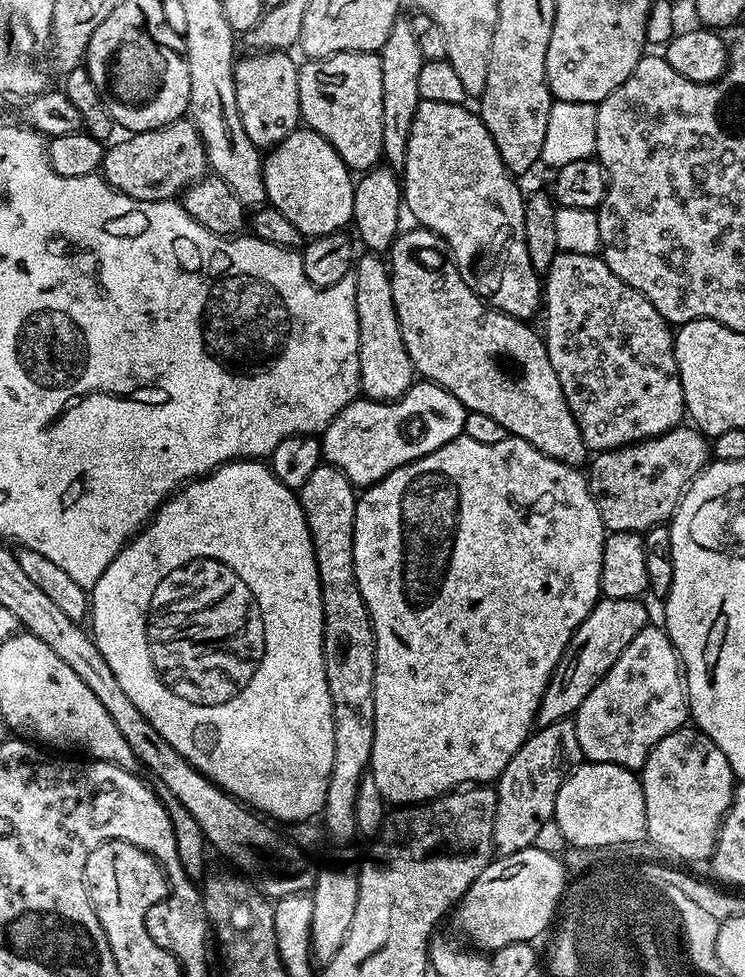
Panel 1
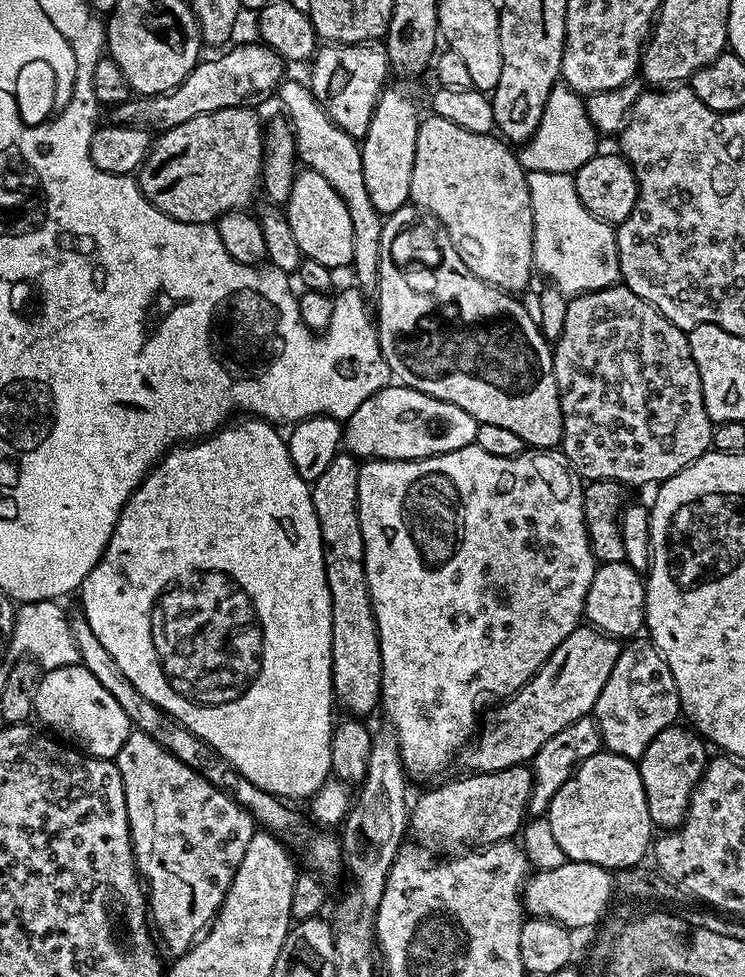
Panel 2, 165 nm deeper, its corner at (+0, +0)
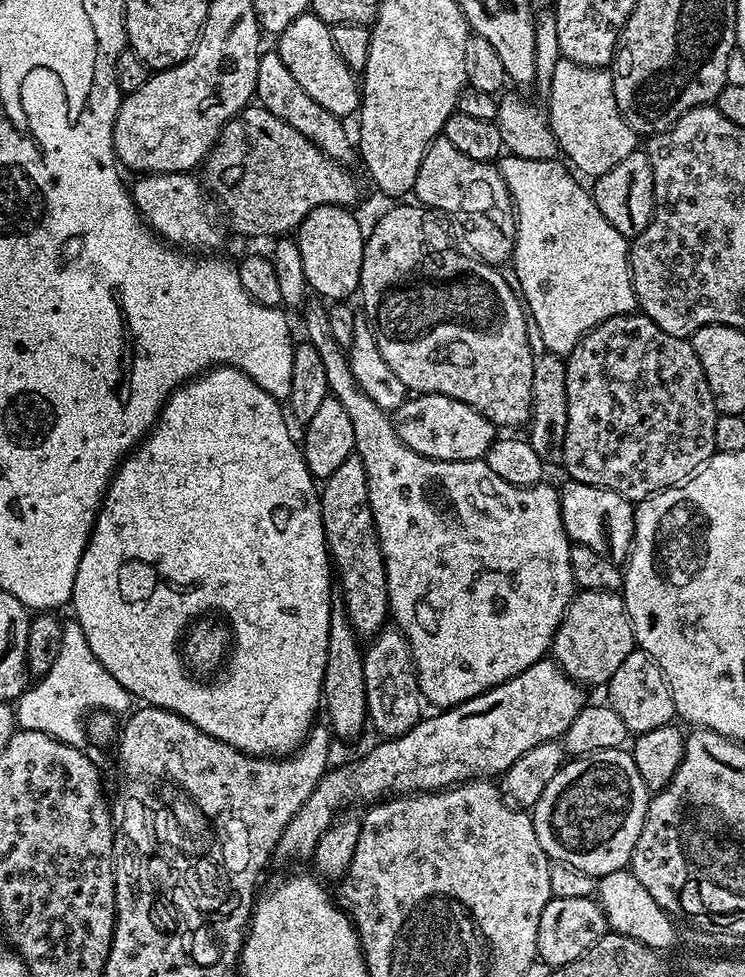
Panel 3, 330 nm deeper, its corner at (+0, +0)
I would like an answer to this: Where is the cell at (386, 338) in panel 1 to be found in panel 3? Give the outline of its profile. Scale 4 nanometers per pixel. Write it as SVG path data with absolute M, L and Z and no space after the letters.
M265 51L258 62L258 78L256 79L256 95L259 107L265 108L274 118L282 118L286 126L294 126L298 134L302 134L310 142L314 142L330 158L334 158L339 164L351 165L358 156L354 147L354 140L348 137L348 132L344 129L345 121L339 116L330 114L298 86L298 81L294 79L294 74L286 70L286 62L282 62L279 51Z

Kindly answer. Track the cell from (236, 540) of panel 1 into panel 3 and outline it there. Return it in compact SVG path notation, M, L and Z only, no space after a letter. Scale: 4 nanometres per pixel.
M227 366L210 368L207 372L197 376L196 379L180 385L165 402L163 410L160 411L160 419L156 421L143 443L129 452L121 460L120 467L116 469L116 474L108 485L108 491L104 494L104 502L100 506L100 511L96 513L96 525L92 528L92 536L88 539L88 545L82 554L82 562L78 562L78 574L74 578L74 590L70 601L70 607L76 611L74 620L80 624L82 634L86 636L90 649L94 650L95 657L137 701L153 708L165 708L171 712L176 712L182 718L189 720L194 726L198 726L198 730L202 730L238 750L247 752L249 756L266 756L269 758L283 758L295 752L307 740L309 731L314 724L312 719L315 718L316 712L318 716L318 709L322 704L320 687L324 681L324 671L326 670L326 638L330 638L330 614L334 603L334 597L332 597L332 592L334 596L334 572L330 567L328 546L324 542L318 484L310 474L310 470L304 461L301 445L298 443L297 437L296 440L292 437L292 432L288 429L287 423L289 424L289 421L286 419L286 412L281 401L274 399L270 394L266 394L266 390L262 390L262 386L258 386L258 382L254 382L245 372L237 368Z

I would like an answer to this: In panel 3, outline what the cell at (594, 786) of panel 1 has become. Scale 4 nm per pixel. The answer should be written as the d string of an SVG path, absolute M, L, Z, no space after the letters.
M598 748L587 756L569 759L560 767L558 774L550 778L546 790L542 790L542 798L538 798L538 802L530 808L534 834L538 834L538 842L549 861L569 864L597 878L622 872L631 865L632 851L638 842L638 834L642 834L648 813L649 799L648 787L642 782L642 774L638 774L638 766L634 766L631 751Z

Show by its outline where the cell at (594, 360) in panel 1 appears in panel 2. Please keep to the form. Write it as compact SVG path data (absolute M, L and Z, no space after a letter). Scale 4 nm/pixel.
M617 282L610 288L594 290L593 292L582 292L569 299L562 334L554 342L552 365L554 366L556 385L560 391L562 422L564 423L559 447L562 449L564 457L567 458L569 466L573 468L581 481L617 480L622 486L628 486L628 484L652 484L651 486L656 486L681 472L688 464L693 464L698 458L705 456L712 448L714 425L706 414L706 406L702 398L702 378L698 374L698 366L694 366L694 358L690 354L688 332L674 326L674 322L670 322L657 308L650 306L650 302L638 298L638 294L625 288L623 283Z

